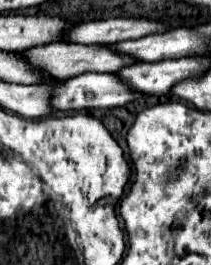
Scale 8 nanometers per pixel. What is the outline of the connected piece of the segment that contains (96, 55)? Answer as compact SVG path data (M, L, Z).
M55 42L25 50L23 56L29 58L35 68L45 70L45 74L53 76L55 80L69 80L85 72L117 72L121 66L133 64L133 58L117 58L117 54L109 54L105 44L81 46Z

